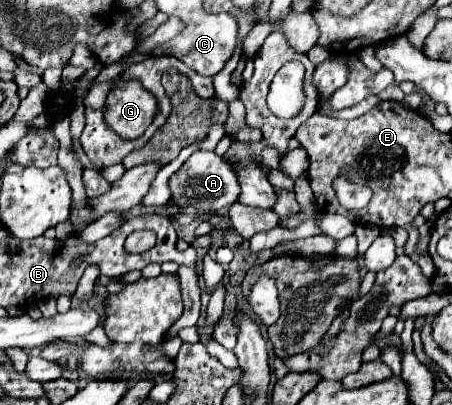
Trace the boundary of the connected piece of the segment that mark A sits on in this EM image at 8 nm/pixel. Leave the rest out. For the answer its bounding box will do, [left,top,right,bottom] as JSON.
[169,151,239,211]

